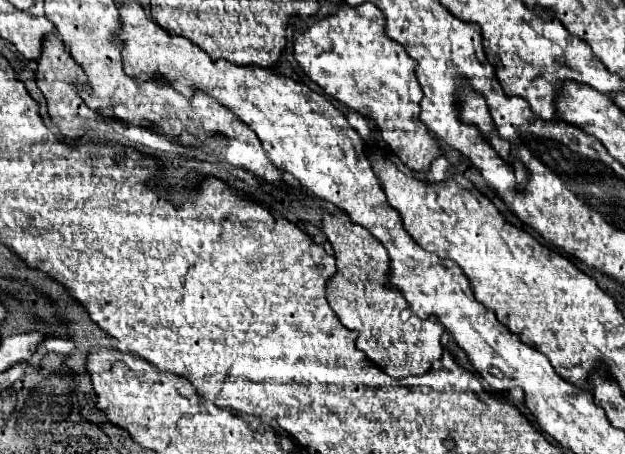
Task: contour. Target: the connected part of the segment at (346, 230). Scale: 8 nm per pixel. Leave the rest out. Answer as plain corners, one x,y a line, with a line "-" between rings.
326,213
324,233
332,243
336,259
336,275
328,281
326,293
340,323
358,333
356,347
394,379
430,371
432,363
444,353
440,345
444,327
434,317
422,321
412,315
408,321
400,321
400,311
406,309
408,303
400,291
390,285
390,257
382,243
372,239
364,227
354,225
346,213
342,213
342,217

